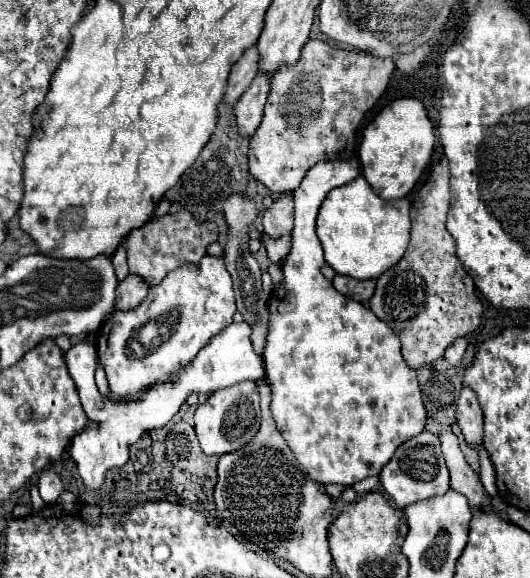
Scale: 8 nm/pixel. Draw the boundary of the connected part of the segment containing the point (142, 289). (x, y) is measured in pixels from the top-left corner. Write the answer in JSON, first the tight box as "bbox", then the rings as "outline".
{"bbox":[115,274,149,310],"outline":[[[129,274],[119,286],[117,286],[117,298],[115,298],[115,310],[127,310],[143,302],[147,298],[149,286],[145,278]]]}

